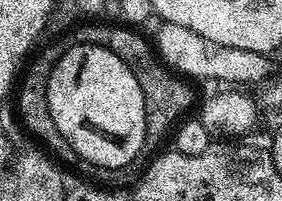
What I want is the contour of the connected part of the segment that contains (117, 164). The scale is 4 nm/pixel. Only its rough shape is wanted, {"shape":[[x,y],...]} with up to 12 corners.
{"shape":[[77,44],[50,74],[55,128],[118,170],[145,150],[145,97],[107,48]]}

